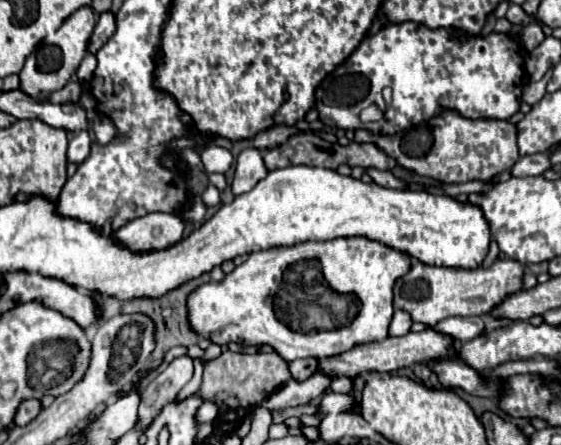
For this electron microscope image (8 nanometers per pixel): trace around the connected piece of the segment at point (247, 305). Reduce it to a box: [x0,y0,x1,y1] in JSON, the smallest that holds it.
[187,237,411,363]

